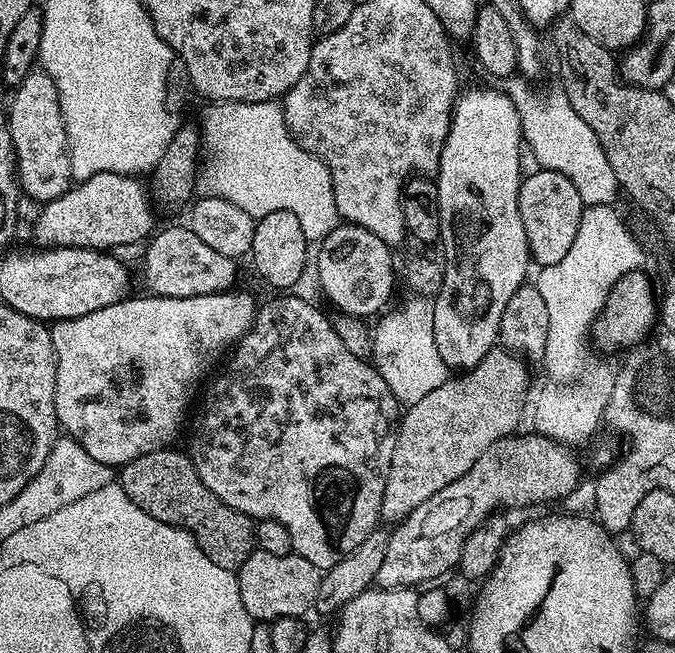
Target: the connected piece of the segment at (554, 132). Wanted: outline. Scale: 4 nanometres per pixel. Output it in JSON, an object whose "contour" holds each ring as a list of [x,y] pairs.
{"contour":[[[512,78],[507,81],[508,97],[520,115],[520,130],[523,143],[532,151],[537,165],[546,170],[554,170],[558,174],[566,174],[578,194],[582,194],[585,206],[590,204],[612,204],[618,196],[618,185],[614,170],[610,170],[610,162],[606,162],[606,154],[590,126],[578,118],[574,106],[566,98],[562,90],[556,92],[535,92],[527,79]]]}

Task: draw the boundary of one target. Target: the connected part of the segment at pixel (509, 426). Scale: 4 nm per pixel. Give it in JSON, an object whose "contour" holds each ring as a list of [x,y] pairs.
{"contour":[[[489,347],[485,351],[482,362],[442,382],[442,386],[438,386],[438,390],[431,394],[426,394],[422,402],[407,405],[396,433],[390,474],[386,474],[386,490],[382,493],[380,519],[385,525],[399,524],[411,512],[418,510],[418,506],[422,506],[426,498],[434,498],[438,490],[462,478],[462,474],[466,474],[466,470],[470,470],[470,466],[474,466],[474,462],[478,462],[478,458],[482,458],[482,453],[489,446],[494,446],[494,442],[498,442],[504,436],[513,435],[519,429],[516,427],[524,416],[524,403],[528,400],[529,365],[507,348],[495,347]]]}

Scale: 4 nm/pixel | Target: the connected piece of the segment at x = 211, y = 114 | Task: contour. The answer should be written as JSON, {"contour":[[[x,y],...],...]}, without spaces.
{"contour":[[[276,100],[237,104],[216,102],[208,106],[198,123],[203,147],[212,148],[198,176],[199,187],[207,195],[226,198],[226,202],[234,202],[238,210],[246,210],[246,214],[253,218],[274,214],[274,210],[286,210],[294,214],[298,222],[302,222],[302,234],[306,234],[310,242],[325,240],[336,225],[341,223],[338,206],[334,202],[330,170],[314,154],[302,150],[302,146],[290,134],[284,121],[284,109]]]}

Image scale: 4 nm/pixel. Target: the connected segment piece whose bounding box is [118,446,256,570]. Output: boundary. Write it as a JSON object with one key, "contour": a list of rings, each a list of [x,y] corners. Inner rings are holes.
{"contour":[[[169,446],[162,450],[154,450],[154,454],[142,454],[142,458],[134,458],[134,462],[123,465],[118,472],[118,483],[122,490],[126,490],[126,498],[134,502],[150,518],[158,518],[158,522],[166,522],[175,528],[185,528],[198,542],[198,546],[210,558],[210,562],[218,562],[218,566],[239,570],[242,562],[254,550],[256,542],[256,529],[252,517],[234,510],[234,506],[226,506],[222,498],[218,498],[198,478],[198,470],[194,470],[194,462],[188,457],[187,451],[176,449],[176,446]]]}

